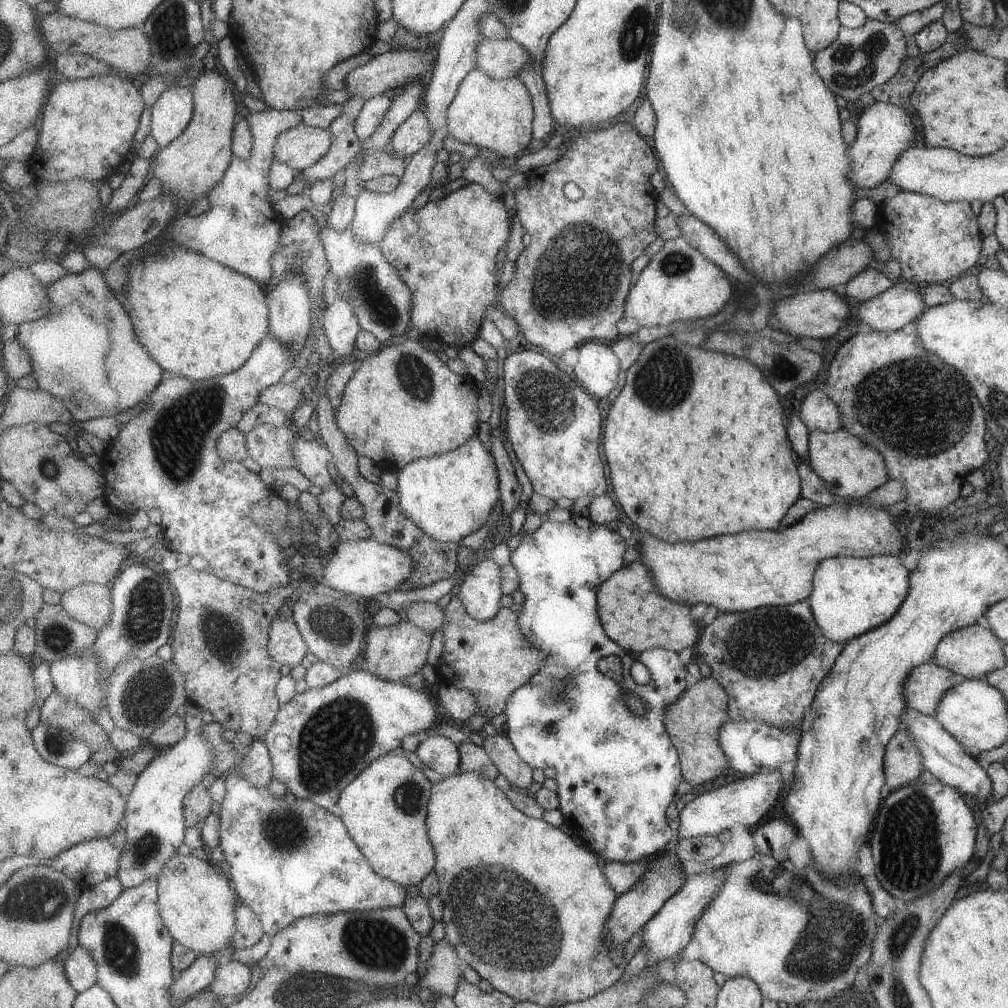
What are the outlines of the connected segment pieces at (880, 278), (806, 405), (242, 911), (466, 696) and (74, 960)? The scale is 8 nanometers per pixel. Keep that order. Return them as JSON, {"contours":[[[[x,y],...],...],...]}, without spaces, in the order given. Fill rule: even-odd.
{"contours":[[[[872,264],[845,282],[844,296],[862,302],[884,292],[894,284],[895,281],[889,280],[887,276],[878,271],[875,264]]],[[[819,389],[805,396],[799,417],[808,431],[819,430],[831,433],[841,427],[837,406],[823,394],[823,390]]],[[[239,904],[236,909],[237,932],[231,938],[232,947],[237,950],[254,948],[266,934],[260,917],[247,904]]],[[[443,687],[439,689],[440,706],[443,707],[449,720],[453,724],[467,723],[473,714],[477,713],[477,698],[469,690],[461,688]]],[[[78,945],[66,960],[65,971],[67,976],[69,976],[69,983],[79,994],[97,983],[99,966],[93,960],[91,952],[88,952],[83,946]]]]}

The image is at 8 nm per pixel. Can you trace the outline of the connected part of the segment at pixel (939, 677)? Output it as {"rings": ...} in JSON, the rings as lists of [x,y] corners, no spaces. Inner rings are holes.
{"rings":[[[924,663],[909,672],[903,682],[901,696],[908,708],[932,718],[945,692],[957,685],[958,681],[958,676],[949,670],[933,663]]]}

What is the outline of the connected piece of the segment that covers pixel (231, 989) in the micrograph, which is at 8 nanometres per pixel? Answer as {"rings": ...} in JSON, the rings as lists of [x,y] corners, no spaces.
{"rings":[[[236,960],[222,962],[215,972],[215,980],[211,982],[209,991],[221,997],[243,996],[249,992],[252,969]]]}

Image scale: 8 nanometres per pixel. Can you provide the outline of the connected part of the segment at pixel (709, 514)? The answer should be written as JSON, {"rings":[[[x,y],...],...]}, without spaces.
{"rings":[[[671,335],[643,346],[638,360],[626,373],[625,386],[613,405],[608,407],[605,454],[606,462],[609,462],[611,482],[613,482],[614,500],[621,505],[626,516],[639,527],[640,532],[653,534],[667,542],[679,542],[679,540],[697,542],[697,540],[703,540],[703,538],[709,538],[715,534],[776,530],[789,506],[792,506],[793,502],[799,498],[800,476],[797,476],[799,471],[795,470],[795,460],[791,456],[789,440],[785,436],[781,406],[779,406],[776,392],[761,376],[761,371],[745,358],[735,358],[729,354],[703,350],[701,346],[689,346]]]}

